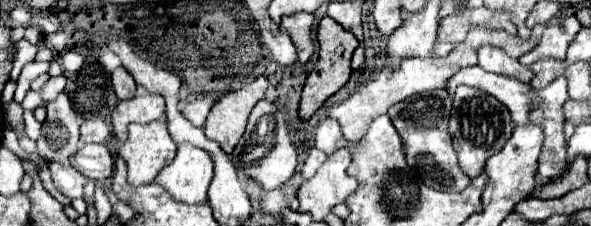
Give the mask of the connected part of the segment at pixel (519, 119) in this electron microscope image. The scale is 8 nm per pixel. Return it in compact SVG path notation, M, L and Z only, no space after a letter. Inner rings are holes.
M478 65L460 69L454 79L448 81L446 91L452 95L454 89L458 85L470 85L474 89L486 91L488 95L494 95L500 103L504 103L512 115L514 123L526 123L528 119L528 111L534 105L534 95L530 91L530 85L514 79L514 77L506 77L506 75L496 75L496 73L488 73L484 69L480 69Z

